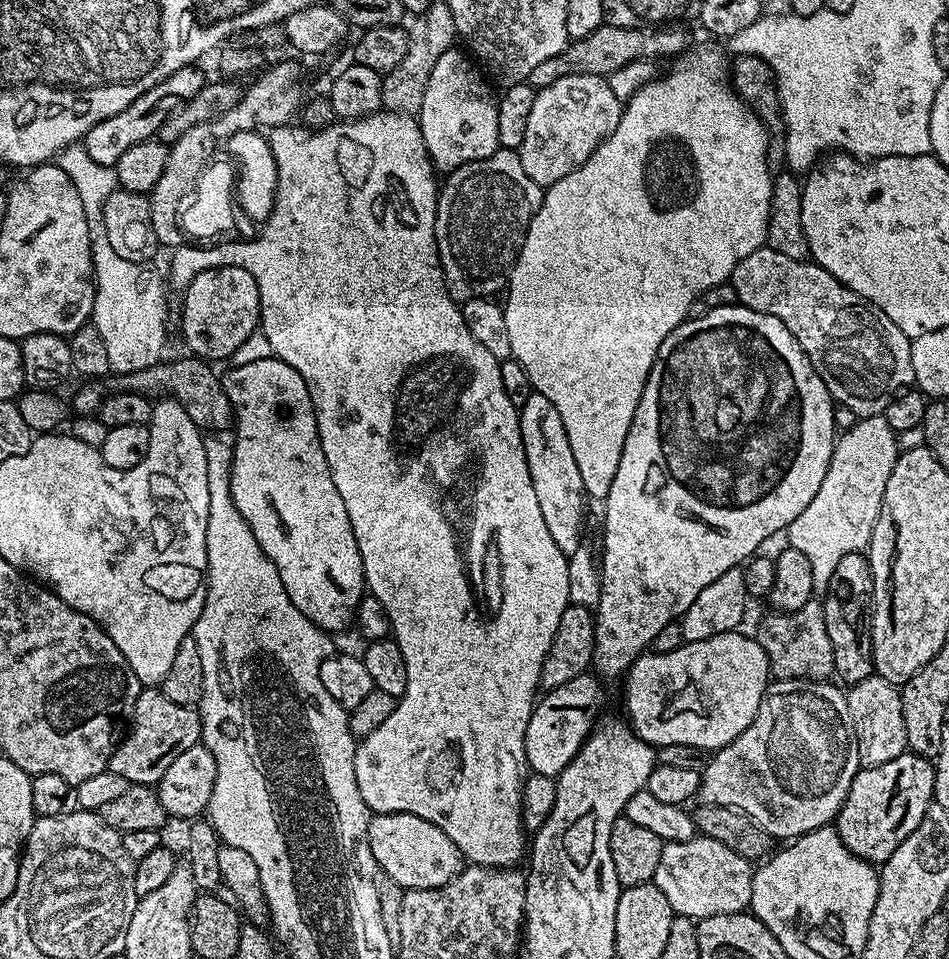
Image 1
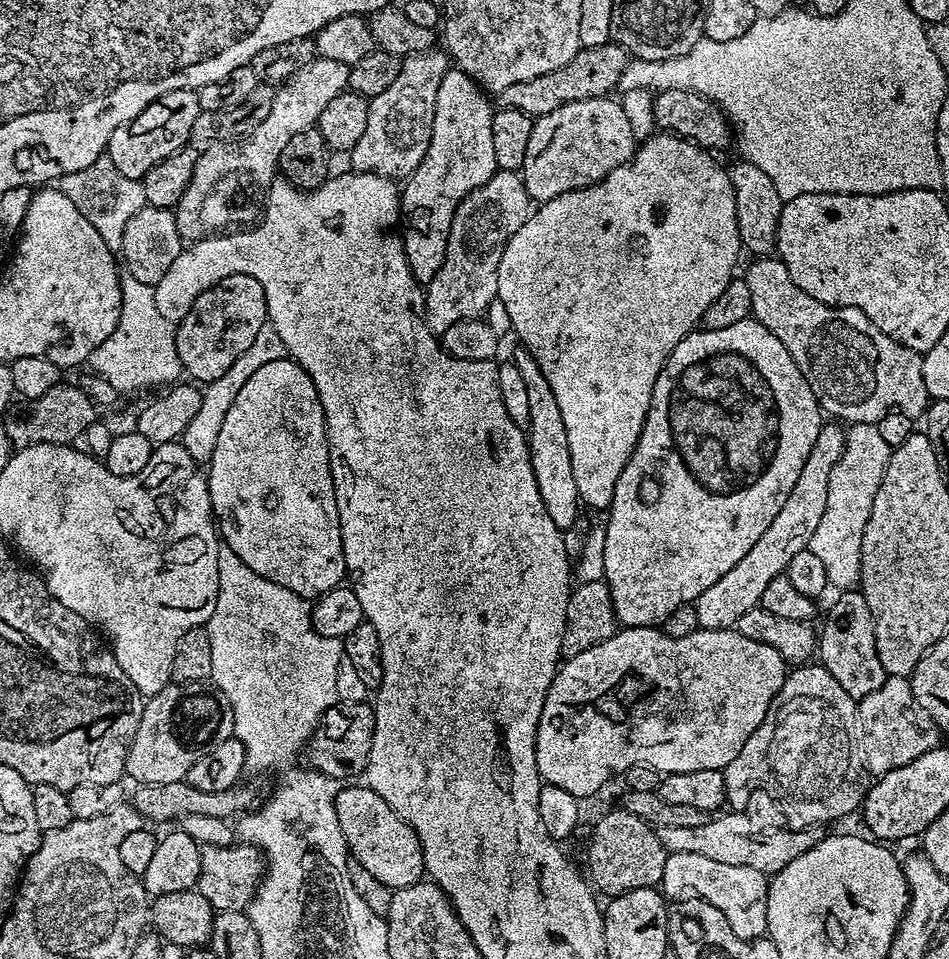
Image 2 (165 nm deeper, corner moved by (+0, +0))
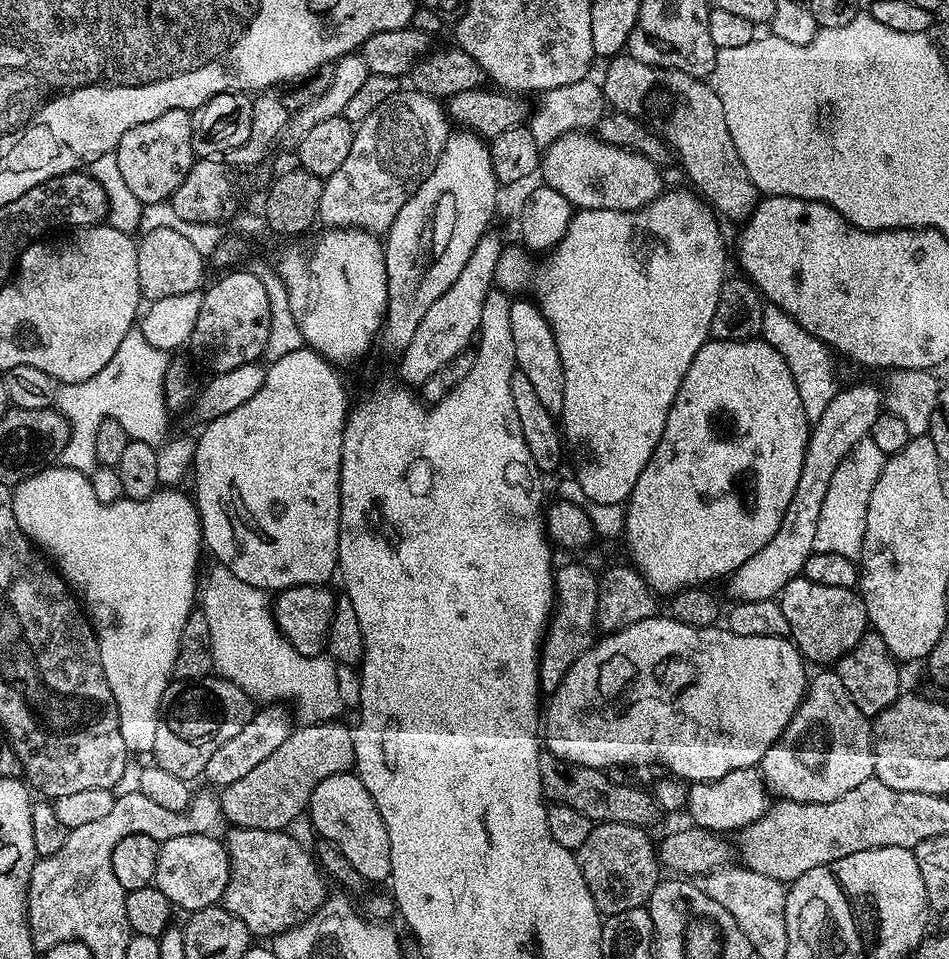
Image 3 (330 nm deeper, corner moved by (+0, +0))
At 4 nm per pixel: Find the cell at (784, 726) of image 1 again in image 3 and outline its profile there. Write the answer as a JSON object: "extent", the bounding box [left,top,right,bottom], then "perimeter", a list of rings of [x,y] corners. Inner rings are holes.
{"extent":[758,670,874,804],"perimeter":[[[835,670],[817,672],[820,673],[809,679],[804,700],[790,718],[786,730],[782,730],[770,750],[766,750],[758,765],[758,771],[771,793],[803,804],[834,802],[834,798],[842,798],[842,794],[874,776],[869,717],[854,706]]]}

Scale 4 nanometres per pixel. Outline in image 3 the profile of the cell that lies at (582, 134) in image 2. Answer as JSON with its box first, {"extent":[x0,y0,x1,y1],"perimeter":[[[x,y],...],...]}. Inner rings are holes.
{"extent":[538,130,666,210],"perimeter":[[[588,130],[568,132],[545,147],[538,172],[541,177],[544,175],[543,183],[558,190],[558,194],[570,201],[576,210],[638,210],[645,208],[666,188],[663,178],[660,177],[661,169],[654,162],[650,162],[650,158],[646,158],[641,152],[631,152],[628,148],[614,146]]]}

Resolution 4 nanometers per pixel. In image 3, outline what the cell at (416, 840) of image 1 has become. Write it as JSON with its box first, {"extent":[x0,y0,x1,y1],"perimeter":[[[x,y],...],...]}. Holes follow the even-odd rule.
{"extent":[306,771,391,881],"perimeter":[[[355,771],[336,773],[319,782],[309,798],[306,816],[312,822],[315,835],[338,846],[364,881],[387,881],[391,877],[390,834],[386,834],[386,822],[382,822],[382,814],[378,814],[374,798],[370,798]]]}

